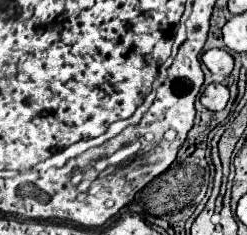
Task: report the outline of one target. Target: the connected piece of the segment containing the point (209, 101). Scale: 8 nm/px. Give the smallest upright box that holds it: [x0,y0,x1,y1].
[201,83,229,111]

